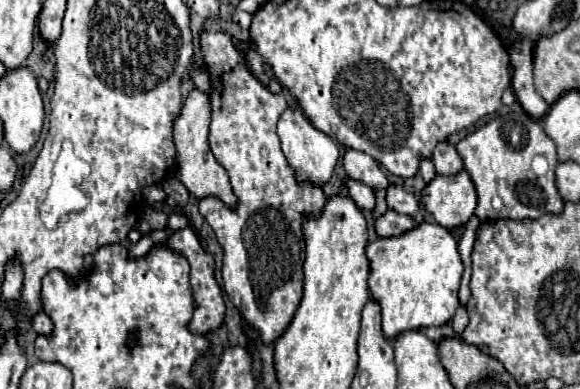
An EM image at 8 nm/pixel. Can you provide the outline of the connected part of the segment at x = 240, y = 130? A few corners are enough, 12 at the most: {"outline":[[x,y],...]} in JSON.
{"outline":[[199,36],[209,144],[235,208],[203,198],[223,290],[271,344],[303,292],[301,182],[275,132],[287,100],[233,36]]}

